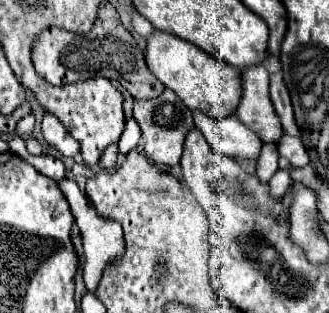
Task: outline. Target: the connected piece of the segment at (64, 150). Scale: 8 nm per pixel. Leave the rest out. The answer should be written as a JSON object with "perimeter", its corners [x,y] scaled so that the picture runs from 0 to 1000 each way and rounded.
{"perimeter":[[[137,364],[131,377],[131,441],[173,473],[191,498],[228,498],[240,486],[240,454],[204,422],[167,364]]]}

